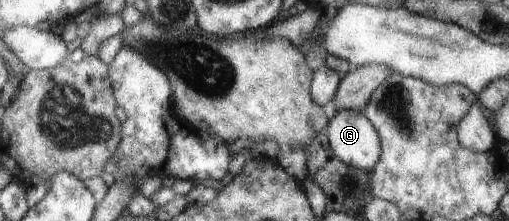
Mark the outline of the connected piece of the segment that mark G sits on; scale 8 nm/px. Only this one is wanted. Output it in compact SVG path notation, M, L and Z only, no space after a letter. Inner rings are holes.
M338 110L325 128L328 146L340 162L366 173L380 156L380 140L376 130L361 112Z

